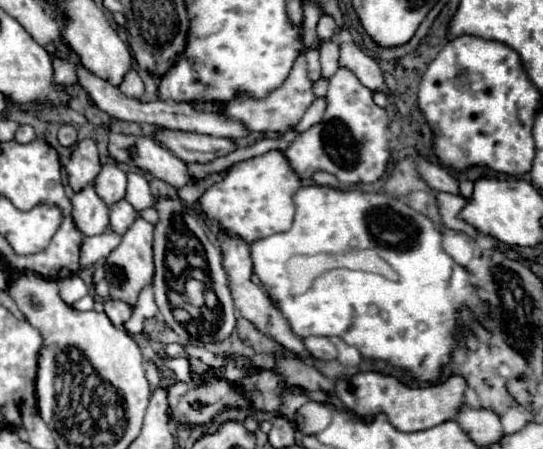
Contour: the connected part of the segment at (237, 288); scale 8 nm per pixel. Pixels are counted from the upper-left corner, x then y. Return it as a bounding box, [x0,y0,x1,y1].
[220,232,306,356]

